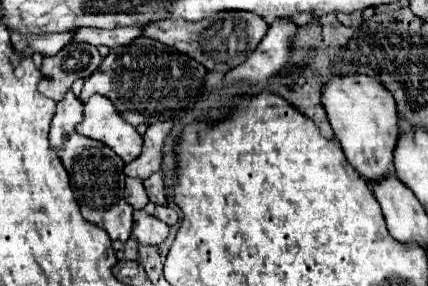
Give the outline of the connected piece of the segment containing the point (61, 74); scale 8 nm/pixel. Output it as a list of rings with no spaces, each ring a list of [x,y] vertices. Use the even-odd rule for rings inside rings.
[[[72,41],[64,49],[60,49],[60,53],[44,57],[44,63],[40,67],[44,79],[40,81],[38,89],[42,95],[60,101],[60,97],[64,97],[64,89],[70,89],[76,79],[90,77],[100,61],[102,57],[96,47]]]

